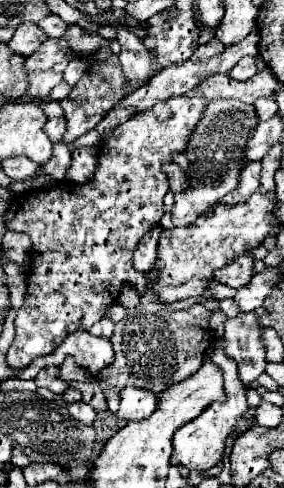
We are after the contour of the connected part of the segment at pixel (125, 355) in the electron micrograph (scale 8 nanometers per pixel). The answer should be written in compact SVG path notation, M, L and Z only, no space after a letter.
M150 272L146 278L148 284L146 292L140 296L140 304L128 310L126 318L114 326L114 334L110 338L114 346L114 362L96 376L102 392L106 394L110 410L112 404L120 404L120 390L126 386L136 386L160 394L172 384L192 376L202 366L204 352L216 338L208 324L208 308L192 306L190 310L166 310L166 302L158 300L158 296L150 292L150 284L154 284L158 276Z

